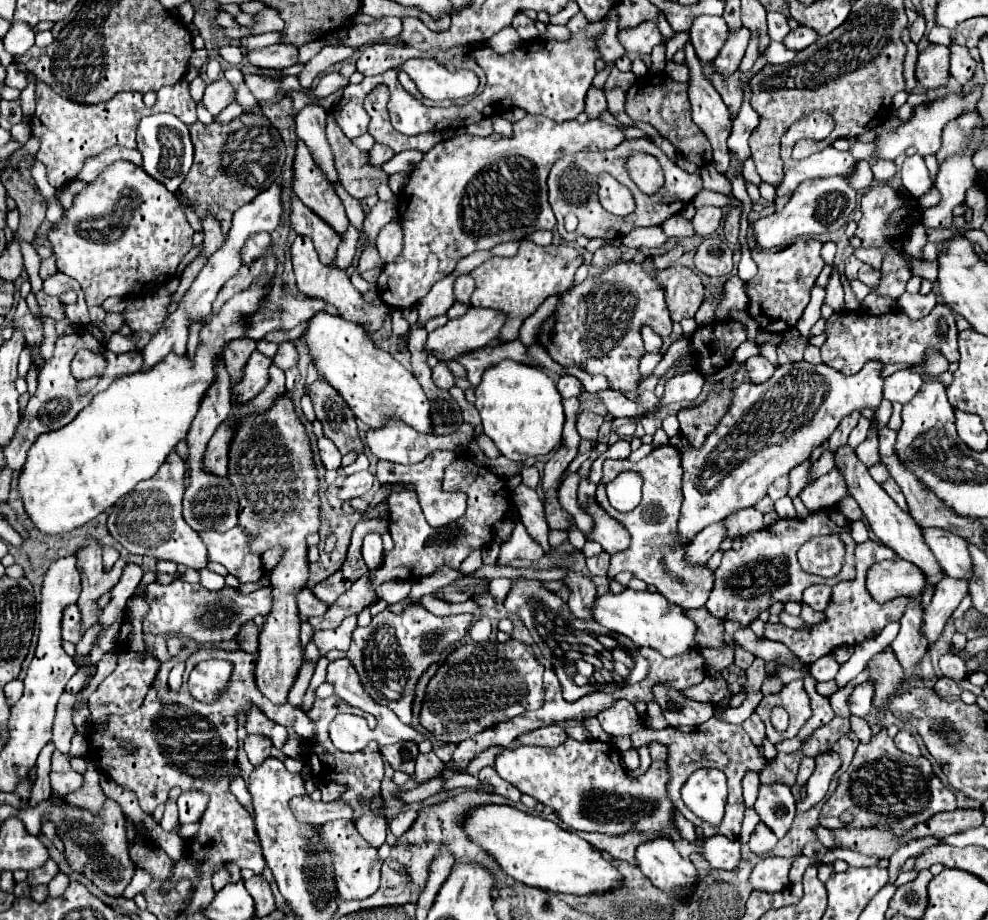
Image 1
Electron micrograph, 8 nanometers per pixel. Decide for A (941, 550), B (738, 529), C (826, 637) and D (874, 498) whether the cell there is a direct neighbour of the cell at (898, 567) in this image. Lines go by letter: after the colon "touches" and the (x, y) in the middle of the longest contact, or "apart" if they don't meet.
A: apart
B: apart
C: touches (867, 588)
D: touches (914, 566)

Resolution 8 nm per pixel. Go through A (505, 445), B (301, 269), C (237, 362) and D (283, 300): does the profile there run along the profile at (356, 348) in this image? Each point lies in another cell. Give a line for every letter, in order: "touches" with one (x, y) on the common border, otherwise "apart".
A: apart
B: touches (355, 323)
C: apart
D: touches (313, 315)

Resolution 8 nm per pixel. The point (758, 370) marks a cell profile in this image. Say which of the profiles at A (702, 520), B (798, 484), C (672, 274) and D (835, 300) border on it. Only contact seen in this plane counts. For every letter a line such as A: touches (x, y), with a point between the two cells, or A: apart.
A: touches (765, 380)
B: apart
C: apart
D: apart

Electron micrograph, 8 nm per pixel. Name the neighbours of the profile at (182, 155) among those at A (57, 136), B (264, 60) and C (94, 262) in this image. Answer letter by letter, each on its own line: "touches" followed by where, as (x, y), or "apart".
A: touches (137, 128)
B: apart
C: touches (157, 180)

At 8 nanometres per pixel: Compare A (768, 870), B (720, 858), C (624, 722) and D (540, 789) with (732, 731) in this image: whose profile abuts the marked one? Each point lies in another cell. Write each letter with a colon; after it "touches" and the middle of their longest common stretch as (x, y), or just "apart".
A: apart
B: touches (722, 836)
C: touches (636, 730)
D: touches (667, 787)

